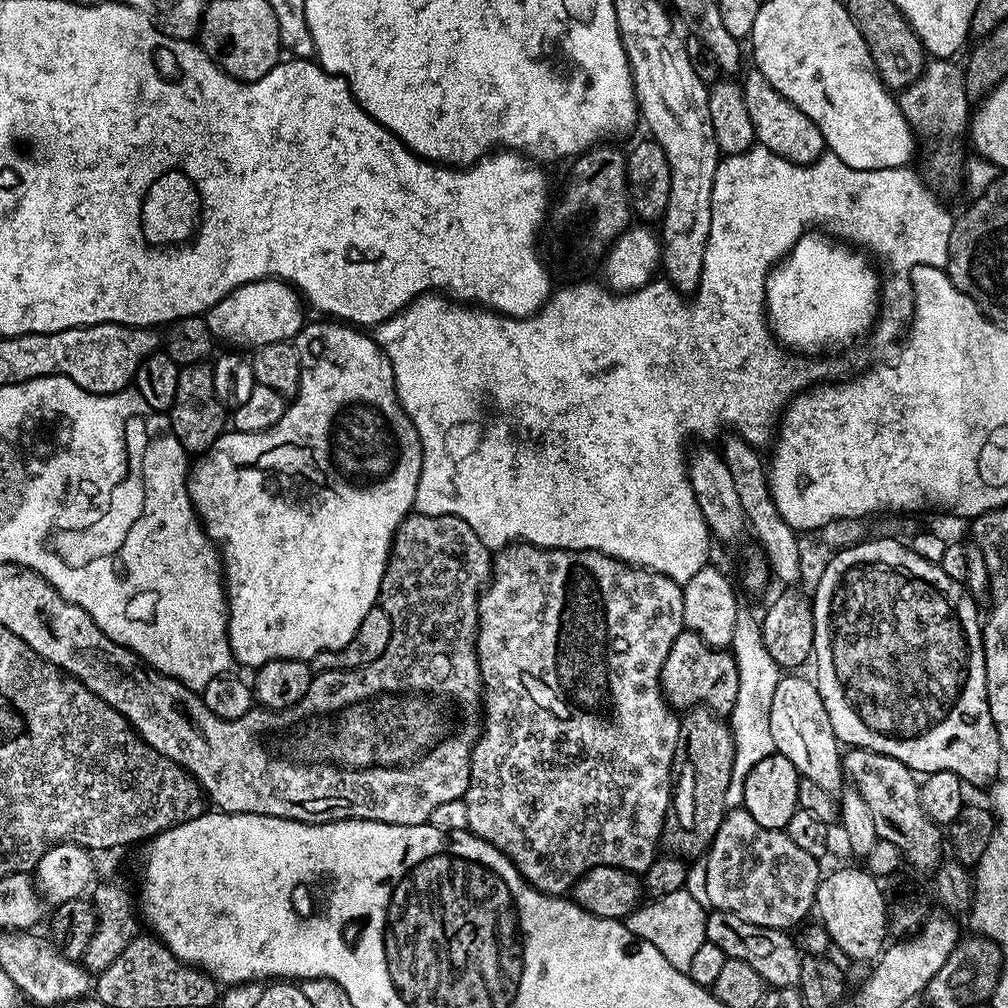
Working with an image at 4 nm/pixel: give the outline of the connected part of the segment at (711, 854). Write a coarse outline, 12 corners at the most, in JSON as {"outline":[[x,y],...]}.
{"outline":[[729,811],[703,895],[715,911],[795,929],[821,882],[787,831]]}

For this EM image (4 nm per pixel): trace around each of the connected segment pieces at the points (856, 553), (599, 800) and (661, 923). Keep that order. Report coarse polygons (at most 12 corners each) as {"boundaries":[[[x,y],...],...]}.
{"boundaries":[[[907,543],[810,599],[844,746],[991,785],[977,601]],[[499,549],[467,831],[547,896],[643,874],[684,590]],[[685,887],[641,903],[624,924],[687,972],[708,912]]]}

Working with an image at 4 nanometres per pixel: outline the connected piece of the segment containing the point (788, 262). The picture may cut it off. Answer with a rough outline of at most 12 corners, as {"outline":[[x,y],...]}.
{"outline":[[801,236],[764,282],[797,353],[864,328],[882,287],[863,251]]}

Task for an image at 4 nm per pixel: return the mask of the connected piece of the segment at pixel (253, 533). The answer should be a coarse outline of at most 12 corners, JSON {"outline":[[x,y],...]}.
{"outline":[[305,323],[270,430],[188,493],[232,659],[311,662],[377,607],[422,442],[386,354]]}

